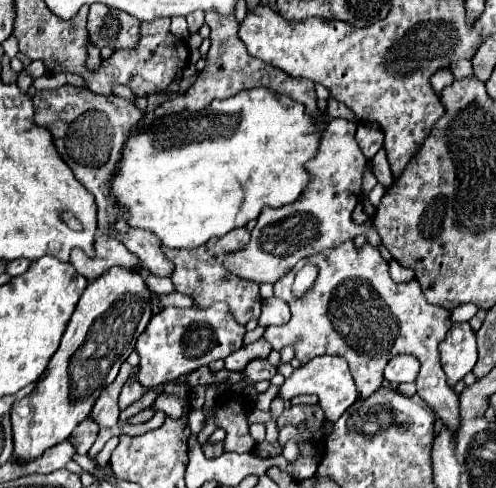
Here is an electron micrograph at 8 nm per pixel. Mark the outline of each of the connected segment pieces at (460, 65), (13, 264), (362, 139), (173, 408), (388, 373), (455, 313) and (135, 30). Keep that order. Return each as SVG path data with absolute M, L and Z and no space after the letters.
M456 61L452 65L452 75L456 79L462 79L462 77L474 77L474 69L472 69L472 63L470 61Z
M14 259L14 261L8 261L8 273L10 273L12 277L22 275L28 267L30 267L30 261L28 261L28 259Z
M360 123L356 131L356 141L366 159L372 159L384 145L384 133L378 123Z
M156 397L156 401L152 403L152 407L150 409L154 409L154 411L164 411L164 413L168 413L168 415L172 415L174 413L174 417L180 417L182 415L182 403L178 403L178 399L174 399L174 397Z
M396 355L388 361L384 369L384 379L388 383L416 381L418 369L420 369L420 361L414 355Z
M464 304L451 310L450 320L453 323L462 323L469 321L479 310L479 308L472 304Z
M92 3L88 15L88 33L96 47L134 47L140 37L140 21L128 13L122 13L120 9Z

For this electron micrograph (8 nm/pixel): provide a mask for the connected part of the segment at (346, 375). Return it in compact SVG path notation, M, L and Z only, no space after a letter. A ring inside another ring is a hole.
M322 355L318 359L308 361L306 365L298 367L292 373L292 377L288 377L284 381L284 385L278 389L276 397L280 397L282 401L290 401L296 395L310 395L310 393L318 395L325 419L332 422L336 422L336 419L358 399L358 391L356 391L356 385L354 385L350 371L348 371L346 361L342 357L330 357L330 355Z

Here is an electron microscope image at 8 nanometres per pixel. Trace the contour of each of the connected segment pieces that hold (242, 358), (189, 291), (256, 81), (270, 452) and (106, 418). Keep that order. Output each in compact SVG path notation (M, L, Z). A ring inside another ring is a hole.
M246 347L238 349L230 357L226 357L224 363L226 363L226 369L230 369L230 371L242 371L246 367Z
M242 227L242 229L234 229L234 233L228 233L226 237L220 237L218 241L208 241L206 245L202 245L198 249L166 249L166 247L162 247L162 253L166 255L166 259L174 265L174 271L170 275L174 289L178 293L190 295L196 301L196 305L202 309L212 307L214 303L220 303L220 301L226 303L230 307L232 317L240 325L246 325L250 319L258 319L260 307L262 307L258 283L236 277L228 269L224 269L224 259L230 253L244 249L248 245L248 241L250 241L250 233Z
M206 13L206 25L212 29L210 33L210 51L206 55L206 67L198 73L194 85L184 93L184 95L176 95L168 101L164 101L158 109L144 113L144 117L138 121L138 125L134 127L134 131L142 131L152 127L158 119L172 115L172 113L182 113L182 111L204 111L214 99L226 99L230 95L236 95L244 89L254 89L254 87L266 87L272 89L274 93L280 95L288 95L294 101L306 105L306 111L310 115L320 115L324 119L324 113L318 111L316 107L316 93L314 93L314 83L312 81L302 81L302 79L294 79L288 73L282 73L280 69L274 69L272 65L266 65L264 61L258 61L258 57L252 57L244 43L238 37L238 21L236 17L218 17L218 13ZM286 79L288 79L288 87L286 87Z
M263 441L255 446L255 454L262 459L267 459L281 455L283 451L283 446L278 442L268 443Z
M122 363L120 371L118 371L118 377L114 379L114 383L110 383L110 385L102 391L102 395L98 397L98 401L96 401L96 405L94 405L94 413L92 413L92 419L94 419L98 425L102 425L102 427L112 427L112 425L116 425L118 413L120 413L120 409L118 409L118 395L120 395L122 385L124 385L126 379L130 377L130 373L132 373L132 367L130 367L128 363Z

